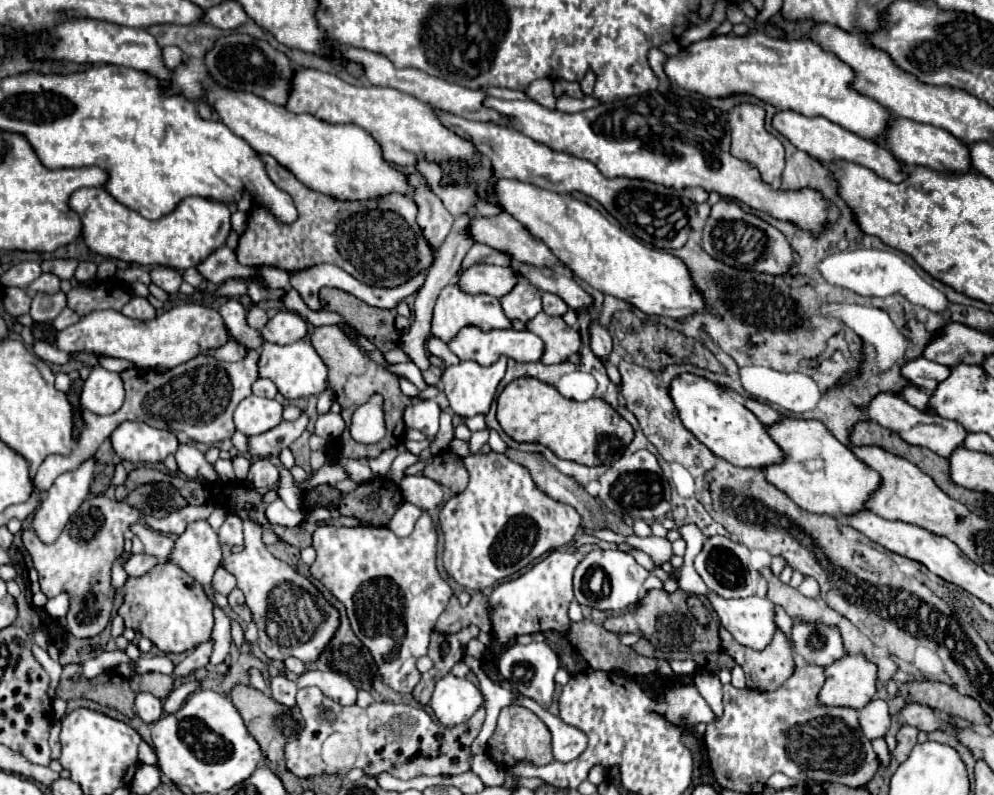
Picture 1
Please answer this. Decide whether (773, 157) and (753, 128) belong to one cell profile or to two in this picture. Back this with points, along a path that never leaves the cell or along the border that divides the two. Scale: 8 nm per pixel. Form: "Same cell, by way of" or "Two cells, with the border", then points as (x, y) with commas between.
Same cell, by way of (757, 143)

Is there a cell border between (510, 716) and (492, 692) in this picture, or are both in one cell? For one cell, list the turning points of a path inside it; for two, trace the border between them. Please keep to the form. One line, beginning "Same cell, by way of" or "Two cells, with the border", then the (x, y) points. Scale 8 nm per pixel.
Two cells, with the border (486, 753), (488, 748), (487, 742), (495, 731), (501, 710), (505, 706), (512, 706), (516, 703)

